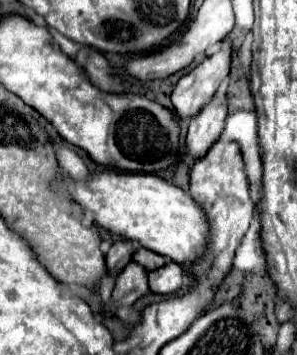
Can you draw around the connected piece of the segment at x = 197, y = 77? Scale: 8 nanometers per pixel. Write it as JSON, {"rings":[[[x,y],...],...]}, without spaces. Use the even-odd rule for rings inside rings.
{"rings":[[[225,39],[221,41],[219,51],[209,55],[203,63],[199,63],[179,79],[171,95],[179,119],[189,121],[193,115],[201,111],[205,103],[211,101],[221,81],[229,75],[231,53],[233,53],[231,39]]]}

